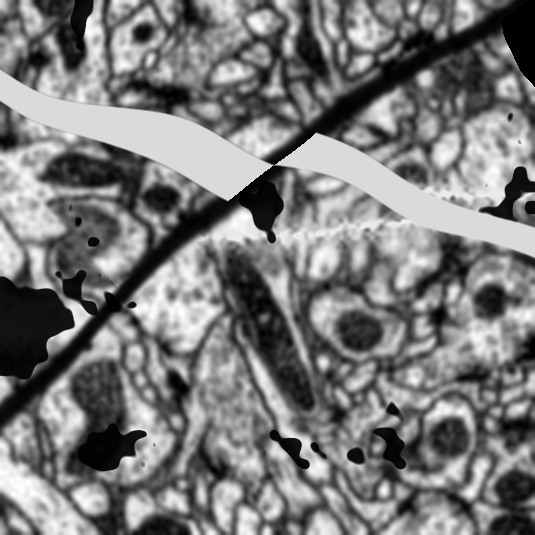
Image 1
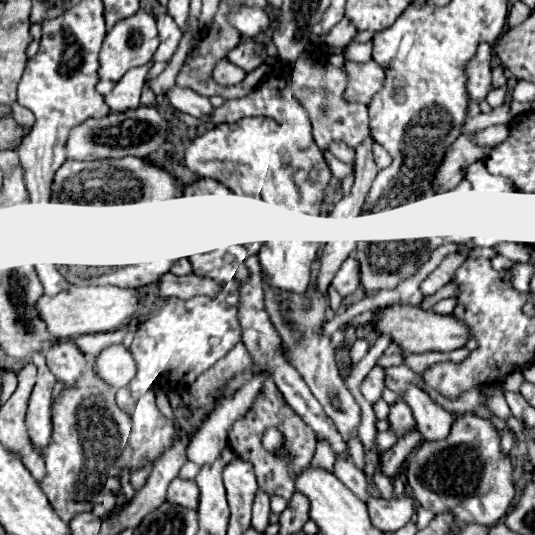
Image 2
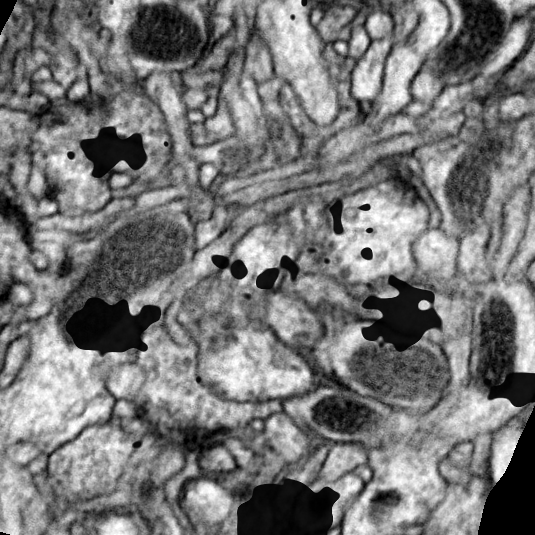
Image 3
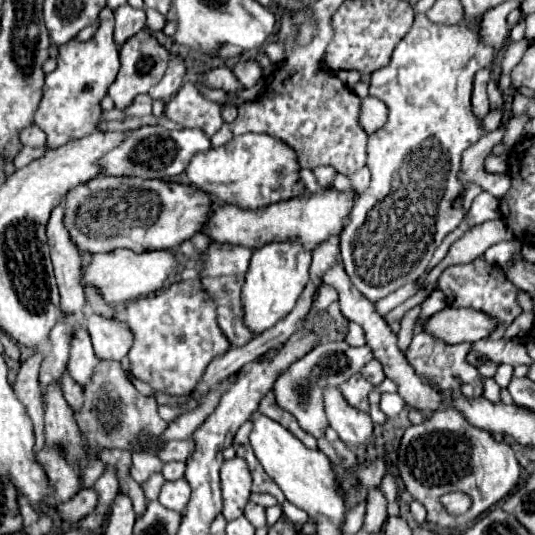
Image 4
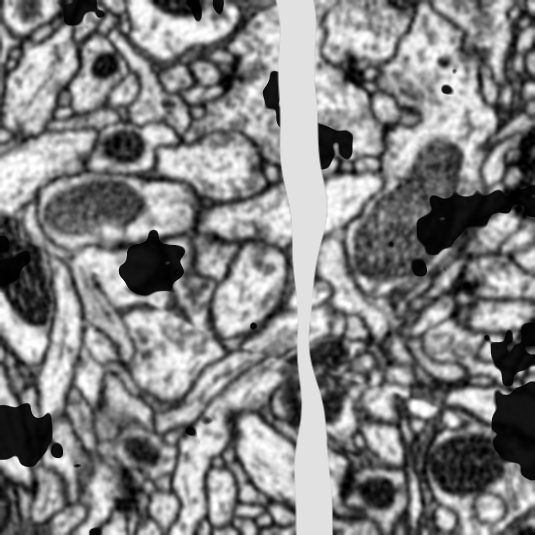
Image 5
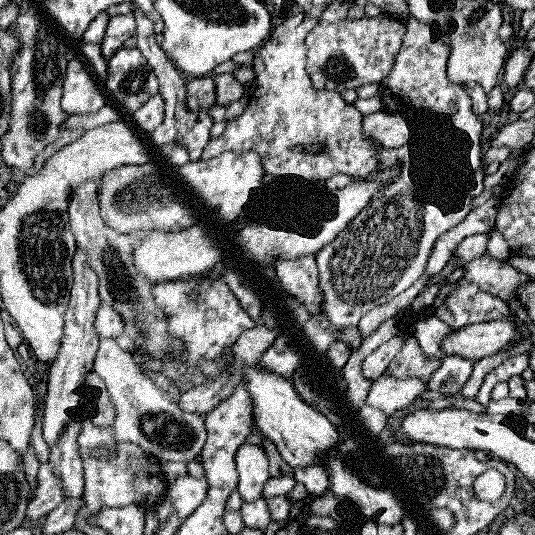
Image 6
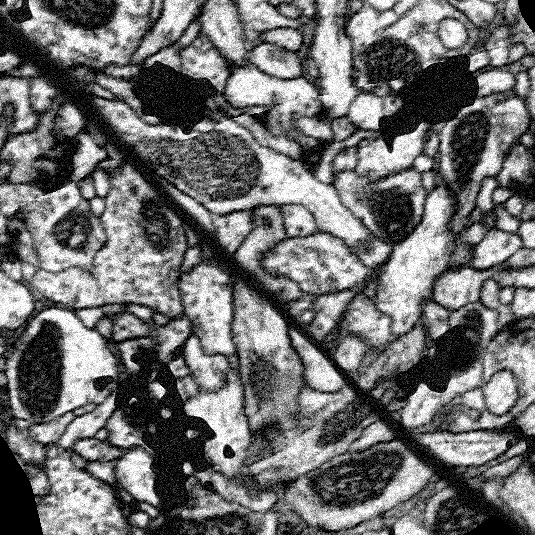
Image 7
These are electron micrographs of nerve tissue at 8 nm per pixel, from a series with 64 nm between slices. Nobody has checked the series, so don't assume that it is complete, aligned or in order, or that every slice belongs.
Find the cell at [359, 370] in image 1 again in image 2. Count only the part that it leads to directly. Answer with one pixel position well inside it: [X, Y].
[370, 389]

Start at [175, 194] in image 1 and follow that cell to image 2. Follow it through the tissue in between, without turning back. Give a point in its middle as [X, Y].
[183, 269]

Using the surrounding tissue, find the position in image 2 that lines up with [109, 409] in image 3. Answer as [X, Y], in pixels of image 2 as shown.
[376, 49]

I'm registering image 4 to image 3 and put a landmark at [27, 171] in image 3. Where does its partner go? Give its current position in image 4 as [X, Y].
[526, 281]

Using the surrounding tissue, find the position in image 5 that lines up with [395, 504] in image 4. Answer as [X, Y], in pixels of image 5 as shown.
[424, 508]

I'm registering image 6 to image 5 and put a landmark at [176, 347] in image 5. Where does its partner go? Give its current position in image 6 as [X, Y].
[205, 319]

